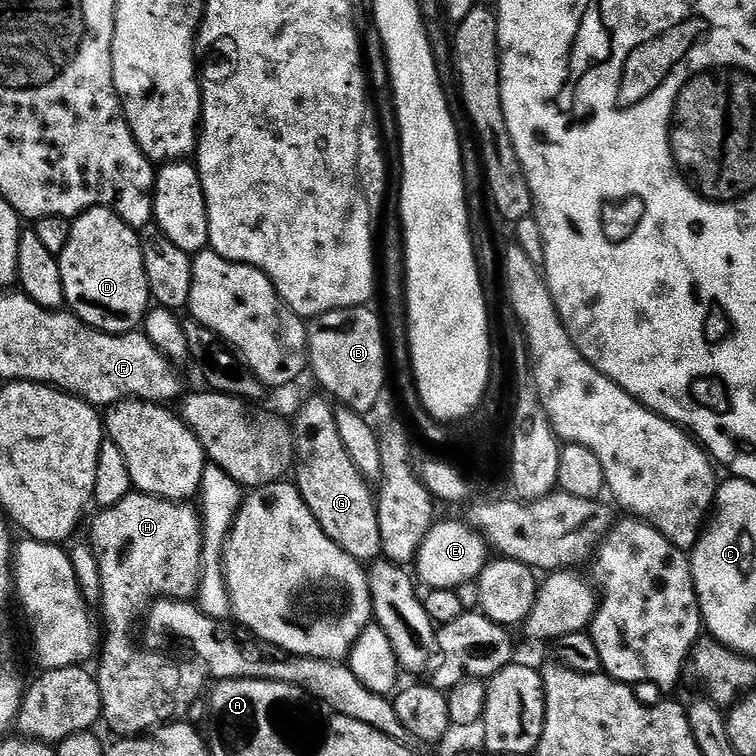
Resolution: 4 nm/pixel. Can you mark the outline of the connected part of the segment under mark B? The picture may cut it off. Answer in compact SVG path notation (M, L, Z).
M368 306L337 308L335 312L315 317L307 325L310 372L316 375L317 382L333 401L341 400L343 407L361 414L367 414L386 392L386 332L384 336L379 318L370 309Z

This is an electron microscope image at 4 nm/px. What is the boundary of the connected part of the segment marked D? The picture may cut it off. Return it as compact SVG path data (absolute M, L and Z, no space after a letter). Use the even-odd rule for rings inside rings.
M92 208L72 220L70 242L58 257L65 305L100 332L134 332L150 311L140 234L110 208Z

